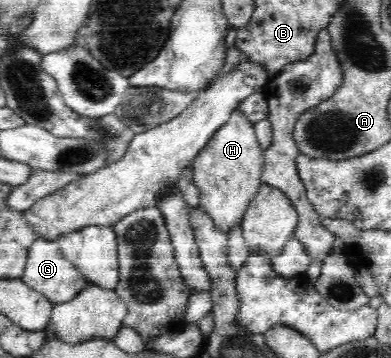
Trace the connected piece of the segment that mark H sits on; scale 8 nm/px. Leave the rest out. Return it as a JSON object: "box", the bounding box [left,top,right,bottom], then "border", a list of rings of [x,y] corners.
{"box":[190,107,264,234],"border":[[[237,107],[190,166],[196,187],[199,188],[200,208],[215,222],[217,230],[229,234],[230,230],[242,226],[249,203],[263,185],[263,165],[264,151],[255,136],[253,123]]]}

